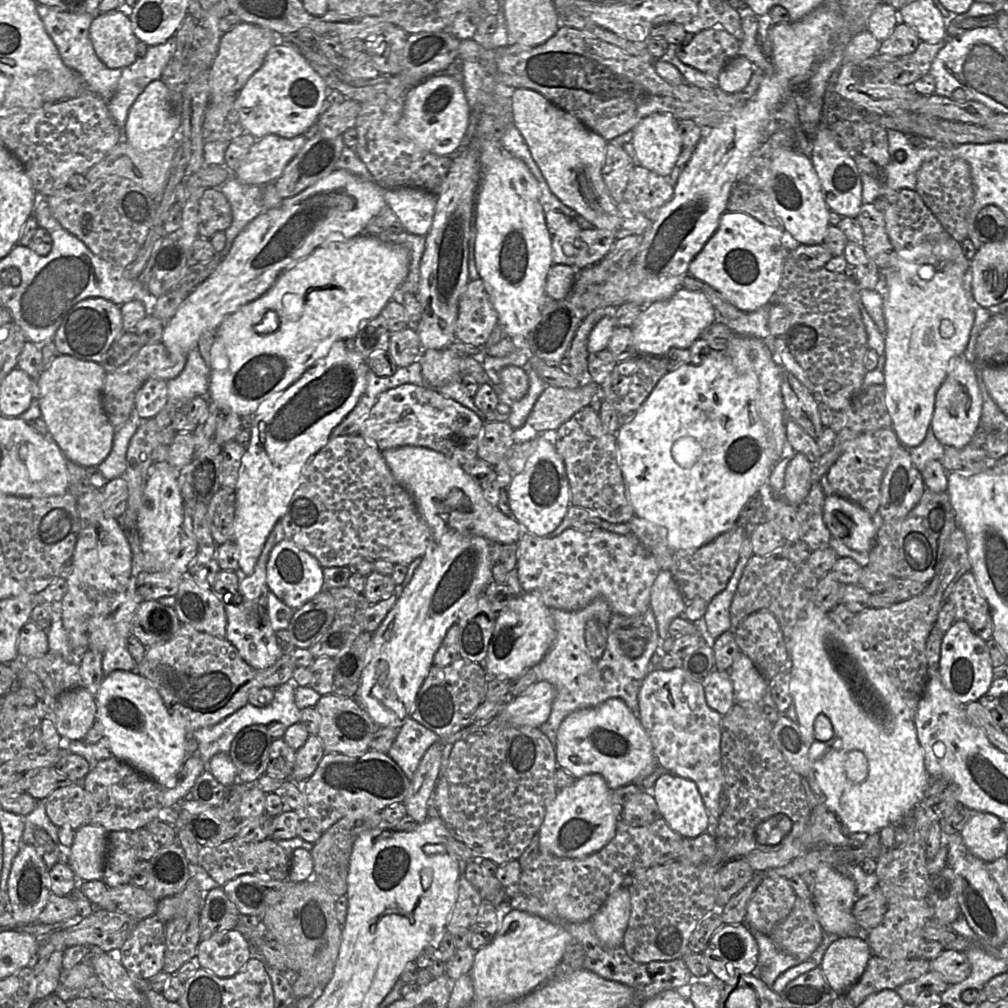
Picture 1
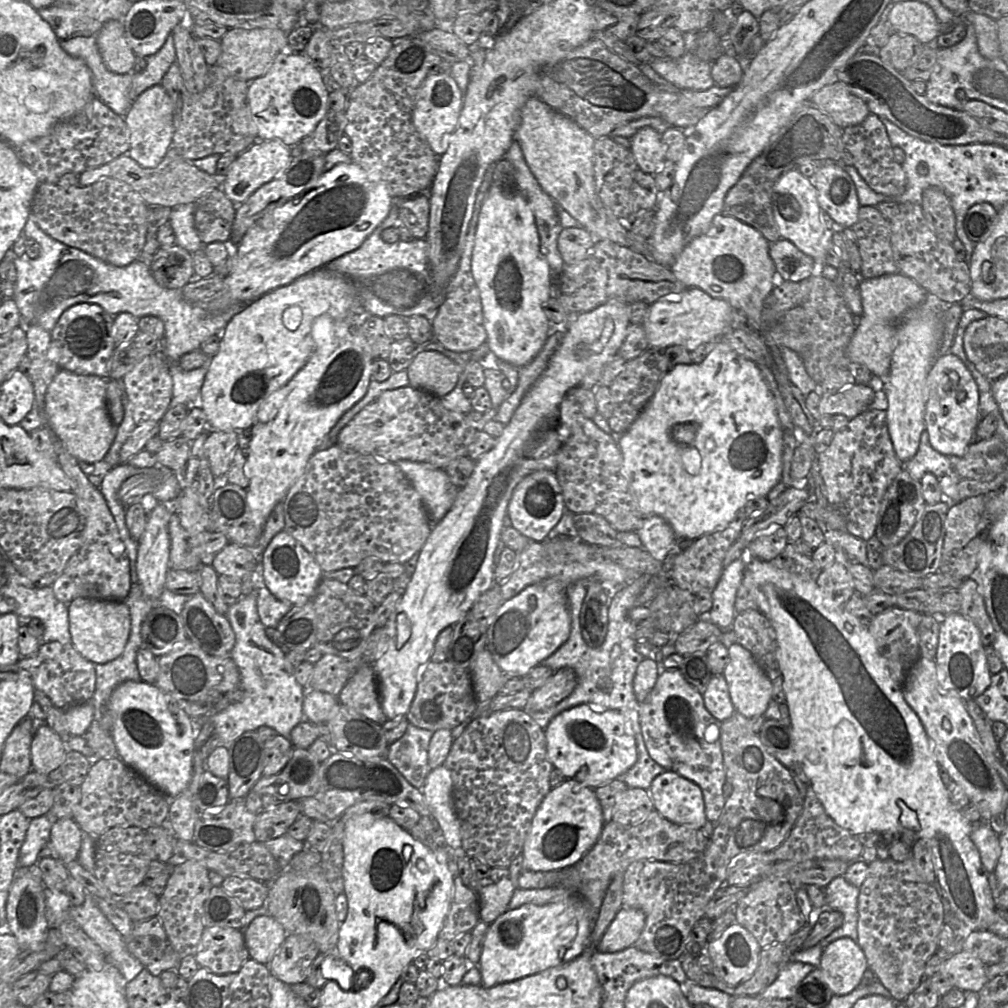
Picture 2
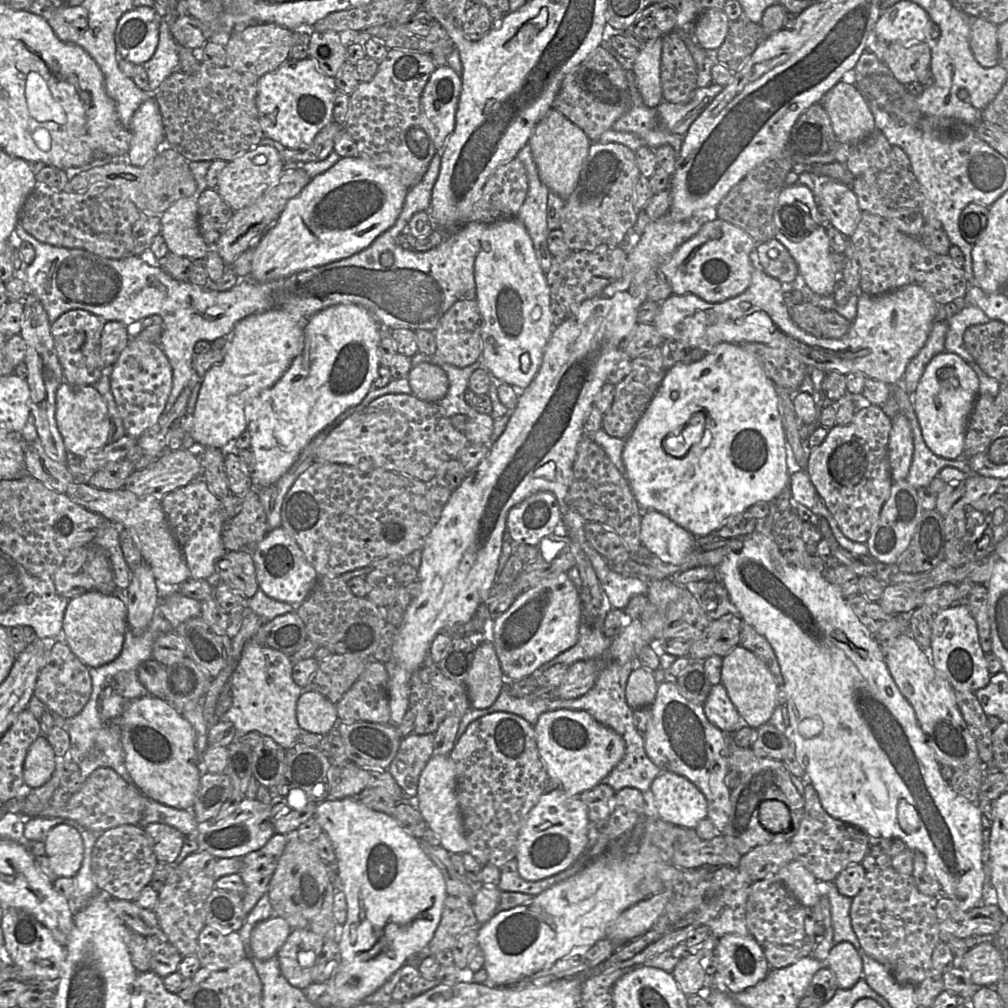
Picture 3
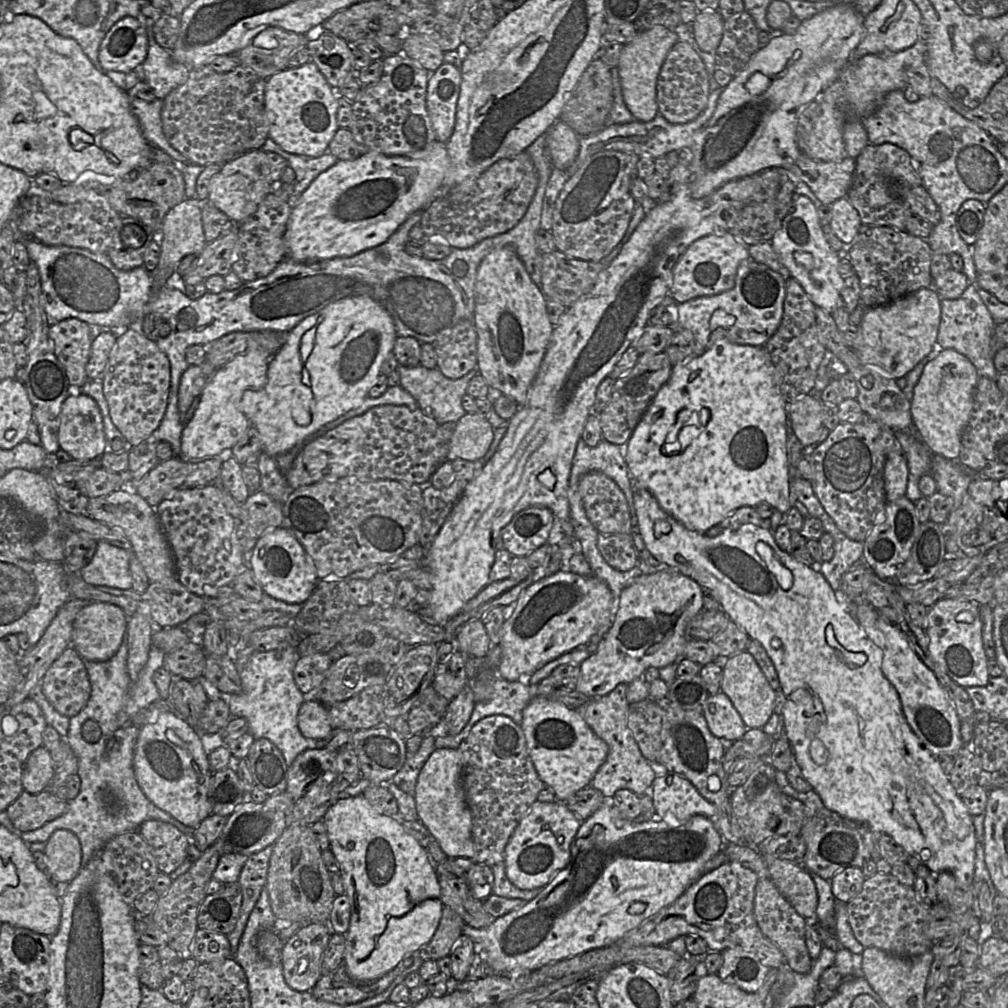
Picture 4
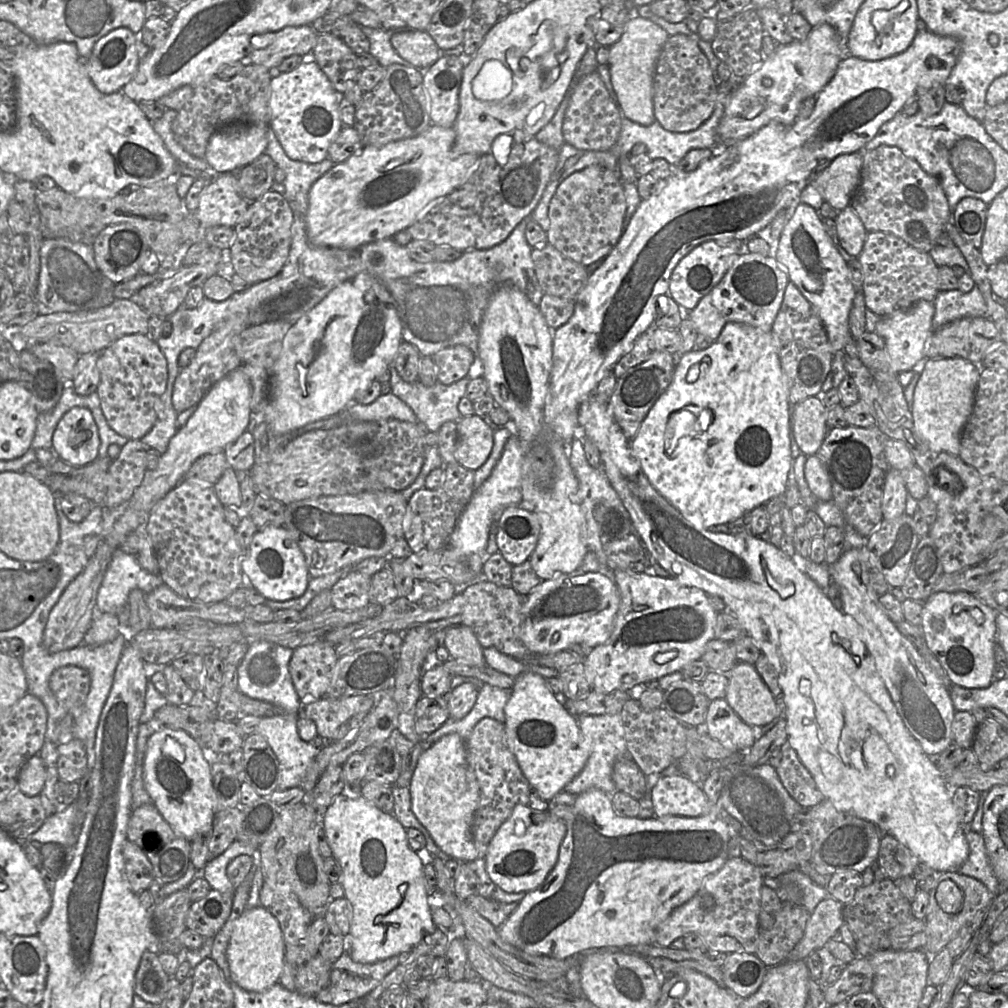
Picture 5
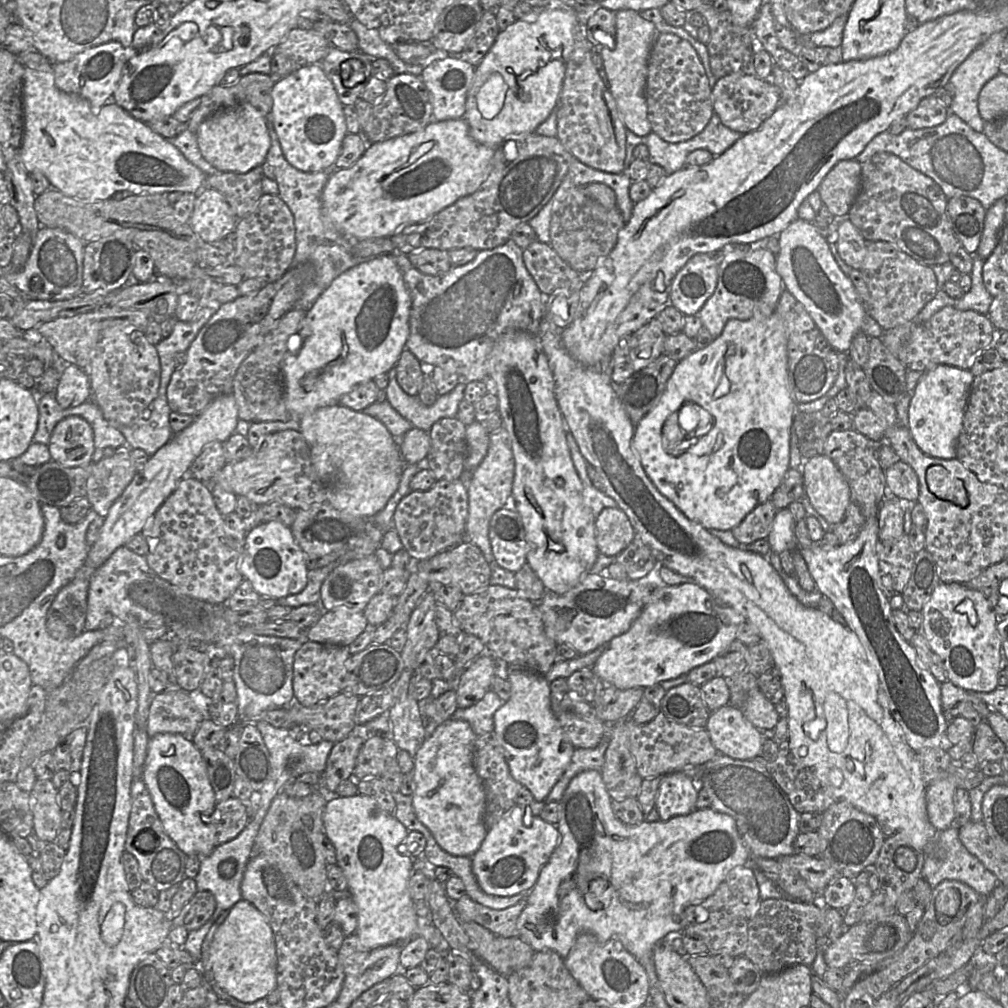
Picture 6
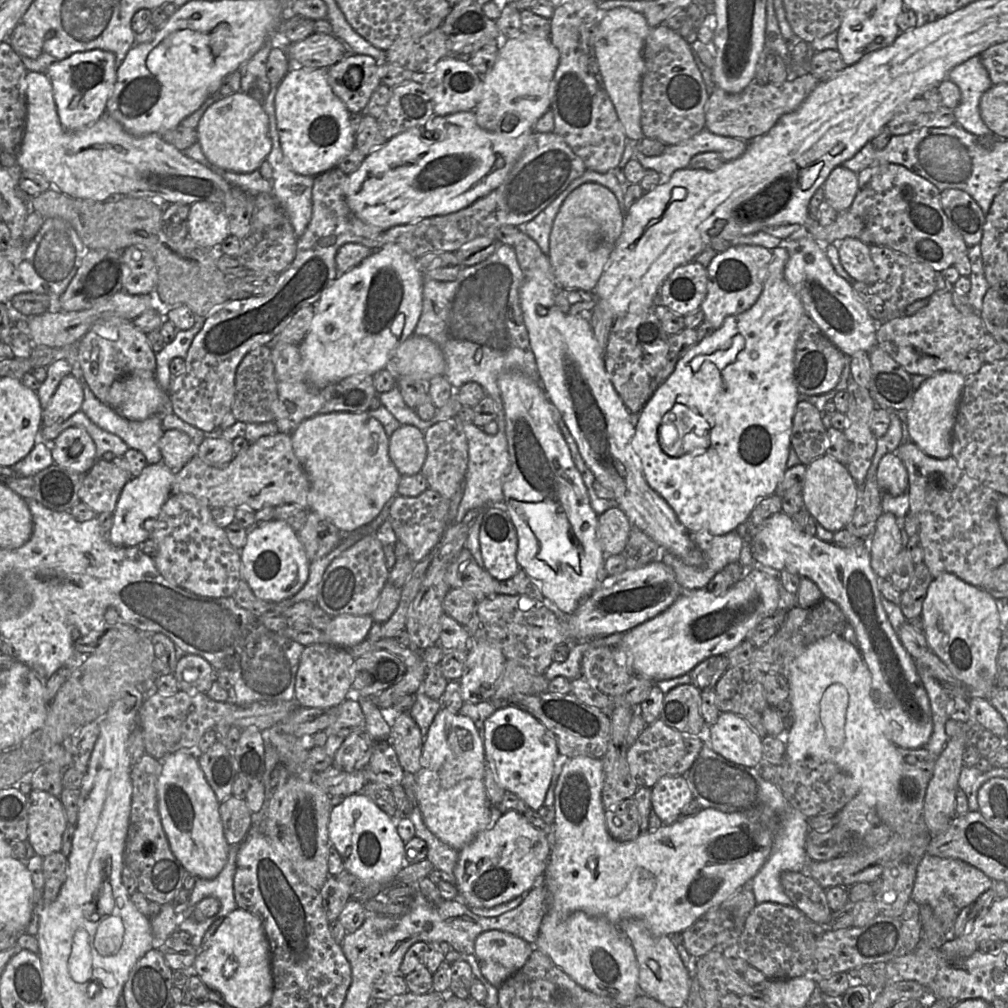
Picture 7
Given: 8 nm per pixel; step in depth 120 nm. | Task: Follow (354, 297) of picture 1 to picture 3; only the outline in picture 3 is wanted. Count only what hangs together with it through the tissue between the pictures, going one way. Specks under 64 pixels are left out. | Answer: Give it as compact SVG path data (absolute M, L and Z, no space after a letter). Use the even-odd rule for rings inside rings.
M270 310L251 314L237 322L227 336L222 361L203 376L193 417L185 414L184 430L197 446L222 449L247 429L246 403L272 387L301 352L308 319L281 310Z

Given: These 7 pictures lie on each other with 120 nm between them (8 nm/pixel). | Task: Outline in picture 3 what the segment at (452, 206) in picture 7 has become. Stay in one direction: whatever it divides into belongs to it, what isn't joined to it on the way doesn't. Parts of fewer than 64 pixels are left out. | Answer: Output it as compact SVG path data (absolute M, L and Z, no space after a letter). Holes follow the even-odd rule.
M358 156L340 157L333 167L312 178L299 195L287 202L276 222L255 243L248 278L260 283L276 281L364 250L395 223L408 190L391 169L375 166Z

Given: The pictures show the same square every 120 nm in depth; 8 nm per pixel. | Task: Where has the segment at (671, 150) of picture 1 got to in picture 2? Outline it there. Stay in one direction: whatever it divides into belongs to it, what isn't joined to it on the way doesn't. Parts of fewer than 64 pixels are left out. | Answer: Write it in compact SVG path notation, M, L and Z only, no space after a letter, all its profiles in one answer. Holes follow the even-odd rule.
M643 127L629 139L631 152L638 168L647 174L655 175L665 163L665 145L662 135L651 127Z

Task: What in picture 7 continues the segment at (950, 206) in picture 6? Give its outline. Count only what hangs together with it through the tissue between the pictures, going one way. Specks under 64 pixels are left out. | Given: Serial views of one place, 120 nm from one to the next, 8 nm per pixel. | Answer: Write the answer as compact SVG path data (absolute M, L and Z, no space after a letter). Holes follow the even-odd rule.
M946 189L940 195L941 206L952 226L970 248L979 244L983 235L985 214L977 202L959 189Z

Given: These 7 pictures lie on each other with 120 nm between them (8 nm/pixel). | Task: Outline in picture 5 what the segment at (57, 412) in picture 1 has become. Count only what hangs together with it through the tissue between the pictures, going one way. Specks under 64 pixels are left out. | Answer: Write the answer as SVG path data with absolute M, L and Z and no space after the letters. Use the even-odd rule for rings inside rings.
M75 406L59 420L52 436L52 449L73 466L84 466L98 457L100 438L91 411Z

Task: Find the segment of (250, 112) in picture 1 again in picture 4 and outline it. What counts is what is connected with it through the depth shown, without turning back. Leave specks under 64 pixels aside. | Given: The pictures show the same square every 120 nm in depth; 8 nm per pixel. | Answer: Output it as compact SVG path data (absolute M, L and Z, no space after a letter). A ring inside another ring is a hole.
M313 61L297 68L286 68L266 79L264 106L269 122L270 137L284 151L300 156L319 157L328 151L328 145L339 128L336 121L337 96Z

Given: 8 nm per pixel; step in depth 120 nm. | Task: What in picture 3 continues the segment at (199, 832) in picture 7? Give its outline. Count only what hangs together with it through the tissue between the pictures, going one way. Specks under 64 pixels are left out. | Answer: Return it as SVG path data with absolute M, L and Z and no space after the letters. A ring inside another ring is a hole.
M148 695L132 700L126 705L120 715L120 729L125 764L140 792L146 797L178 810L192 809L200 786L203 760L199 762L192 727L182 713L166 700Z

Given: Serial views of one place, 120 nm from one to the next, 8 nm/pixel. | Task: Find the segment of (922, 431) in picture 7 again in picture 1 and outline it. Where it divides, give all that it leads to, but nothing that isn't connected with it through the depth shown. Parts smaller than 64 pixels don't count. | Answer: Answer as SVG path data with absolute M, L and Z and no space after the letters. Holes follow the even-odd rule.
M963 356L952 357L948 363L947 376L935 397L935 408L930 428L943 446L961 449L969 445L980 426L982 396L975 375L975 366Z

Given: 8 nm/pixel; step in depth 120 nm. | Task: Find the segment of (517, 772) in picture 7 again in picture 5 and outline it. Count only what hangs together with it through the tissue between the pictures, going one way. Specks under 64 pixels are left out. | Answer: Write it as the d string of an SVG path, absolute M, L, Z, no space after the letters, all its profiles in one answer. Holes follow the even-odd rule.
M532 672L514 678L504 713L507 741L522 773L532 790L549 803L587 763L588 754L581 747L578 719L556 699L545 678Z

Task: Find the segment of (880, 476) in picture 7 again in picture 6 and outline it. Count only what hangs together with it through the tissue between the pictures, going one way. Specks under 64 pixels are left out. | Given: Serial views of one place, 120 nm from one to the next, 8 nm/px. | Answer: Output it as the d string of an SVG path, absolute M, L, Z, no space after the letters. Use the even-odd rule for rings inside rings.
M898 461L884 471L887 490L900 500L917 501L919 479L913 468Z

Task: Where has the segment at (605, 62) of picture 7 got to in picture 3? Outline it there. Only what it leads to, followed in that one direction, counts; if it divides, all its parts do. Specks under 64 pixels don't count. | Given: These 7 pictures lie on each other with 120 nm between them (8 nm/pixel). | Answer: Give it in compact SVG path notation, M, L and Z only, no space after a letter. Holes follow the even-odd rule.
M662 37L646 40L645 45L632 62L635 83L644 104L656 108L663 99L660 67Z

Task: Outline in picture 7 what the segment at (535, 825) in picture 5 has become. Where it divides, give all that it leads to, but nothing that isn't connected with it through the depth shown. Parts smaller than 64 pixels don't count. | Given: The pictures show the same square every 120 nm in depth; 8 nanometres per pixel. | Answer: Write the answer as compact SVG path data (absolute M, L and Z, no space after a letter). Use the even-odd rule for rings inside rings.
M519 812L503 813L493 827L488 827L459 851L454 868L458 895L470 908L493 908L529 891L537 876L544 873L550 846L543 830L531 825Z

